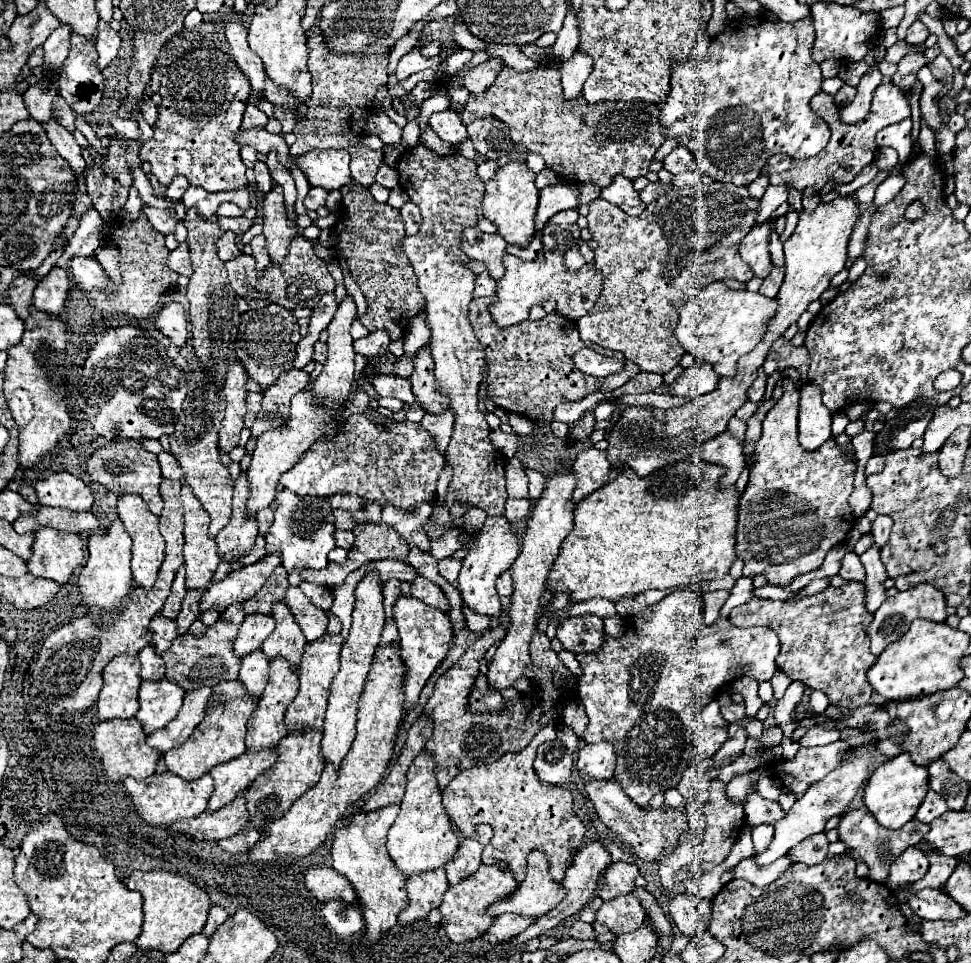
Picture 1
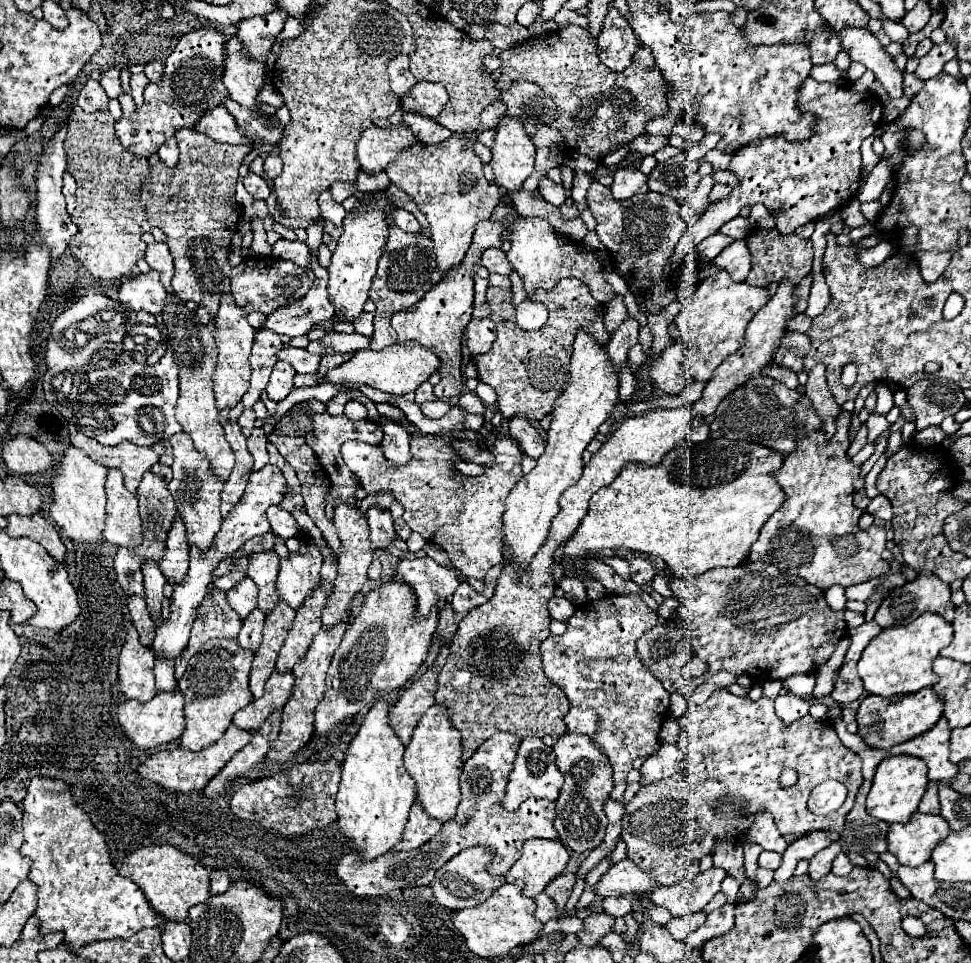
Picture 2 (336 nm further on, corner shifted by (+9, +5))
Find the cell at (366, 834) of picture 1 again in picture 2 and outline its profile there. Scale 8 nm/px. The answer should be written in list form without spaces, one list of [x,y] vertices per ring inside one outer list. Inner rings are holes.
[[[378,701],[364,717],[358,735],[352,739],[342,763],[342,781],[336,797],[336,813],[342,835],[362,861],[392,851],[406,827],[408,811],[414,803],[414,779],[406,773],[402,755],[404,745],[388,725],[388,703]]]

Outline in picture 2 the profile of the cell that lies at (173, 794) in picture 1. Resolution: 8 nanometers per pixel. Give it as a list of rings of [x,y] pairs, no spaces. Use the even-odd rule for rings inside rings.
[[[230,725],[224,733],[222,739],[214,741],[210,747],[202,749],[200,753],[192,753],[192,751],[184,751],[180,747],[176,749],[166,749],[166,751],[158,751],[154,755],[150,755],[138,769],[142,779],[154,781],[170,791],[178,791],[178,793],[190,793],[190,791],[200,791],[202,787],[206,787],[206,783],[246,745],[250,743],[252,733],[250,731],[242,731],[236,725]]]

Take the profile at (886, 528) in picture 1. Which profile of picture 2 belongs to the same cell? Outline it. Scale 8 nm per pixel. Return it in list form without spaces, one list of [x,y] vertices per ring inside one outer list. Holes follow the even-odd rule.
[[[878,495],[870,501],[870,505],[866,507],[866,511],[876,517],[876,519],[884,519],[884,521],[890,521],[892,519],[892,505],[890,501],[884,497],[884,495]]]

